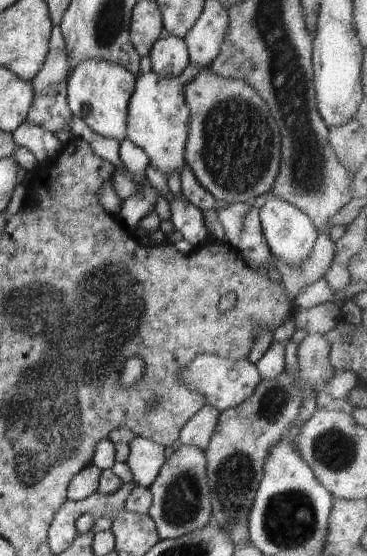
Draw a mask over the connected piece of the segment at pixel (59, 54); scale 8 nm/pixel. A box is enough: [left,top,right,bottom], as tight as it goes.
[25,27,71,132]

